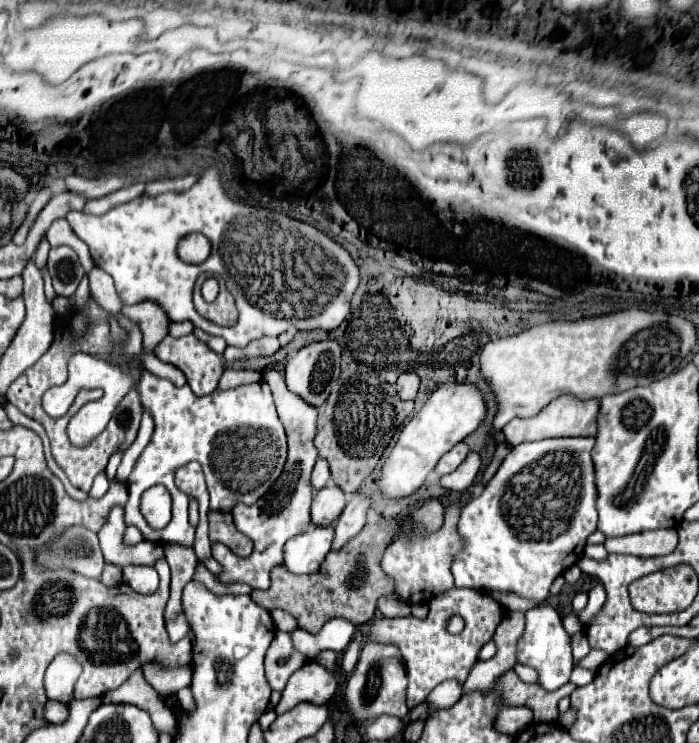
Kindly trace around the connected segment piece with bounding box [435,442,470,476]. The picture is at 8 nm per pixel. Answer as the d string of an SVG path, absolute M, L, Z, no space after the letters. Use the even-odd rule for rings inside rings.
M460 442L453 447L453 450L449 450L449 452L439 460L435 472L437 472L439 476L445 476L445 474L453 472L453 470L465 460L465 456L468 455L469 451L470 449L467 444L465 444L465 442Z

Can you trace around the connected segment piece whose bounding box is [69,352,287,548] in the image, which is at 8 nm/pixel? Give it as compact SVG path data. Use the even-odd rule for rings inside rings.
M81 352L69 358L69 378L73 378L77 386L103 386L105 402L111 404L111 410L121 402L121 398L125 398L125 394L129 394L129 390L137 390L143 408L153 418L155 430L151 442L141 452L127 478L129 502L125 504L125 524L137 526L143 540L193 546L195 528L187 520L189 498L173 482L175 470L191 460L197 460L203 466L211 494L211 510L219 512L229 512L239 502L255 504L281 476L287 458L287 440L283 424L275 412L271 390L265 382L233 390L215 390L209 396L195 396L189 386L173 388L169 380L157 378L145 370L135 380L127 370L119 370L115 364ZM153 484L163 484L173 498L173 518L163 530L153 530L139 512L141 492Z

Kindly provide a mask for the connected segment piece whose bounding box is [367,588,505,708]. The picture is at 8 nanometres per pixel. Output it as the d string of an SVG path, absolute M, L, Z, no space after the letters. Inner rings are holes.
M453 588L445 594L435 596L429 602L429 614L427 618L375 618L369 630L367 640L377 644L395 644L405 658L409 684L407 684L407 706L415 708L417 704L425 702L429 692L445 682L445 680L457 680L459 684L465 682L469 676L469 670L479 660L479 650L493 638L495 628L505 618L505 608L489 598L489 594L481 594L477 590L461 590ZM451 616L461 616L465 620L465 628L459 634L449 634L447 624Z

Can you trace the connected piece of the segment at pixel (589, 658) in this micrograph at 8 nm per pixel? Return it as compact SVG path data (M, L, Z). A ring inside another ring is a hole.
M591 650L585 658L581 658L581 660L579 660L579 666L583 666L583 668L587 668L587 670L597 672L597 670L599 670L599 666L601 666L607 658L609 658L609 654L605 654L605 652L601 652L601 650Z

